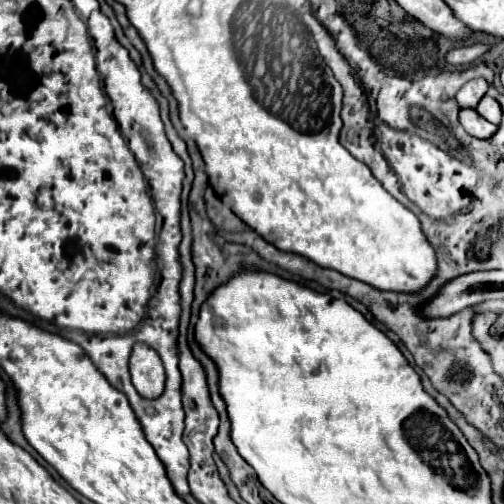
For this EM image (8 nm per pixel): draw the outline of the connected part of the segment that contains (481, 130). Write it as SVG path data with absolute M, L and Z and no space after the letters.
M462 109L460 111L460 123L464 125L464 129L478 137L478 139L492 139L498 131L498 125L486 121L482 115L478 115L474 109Z

